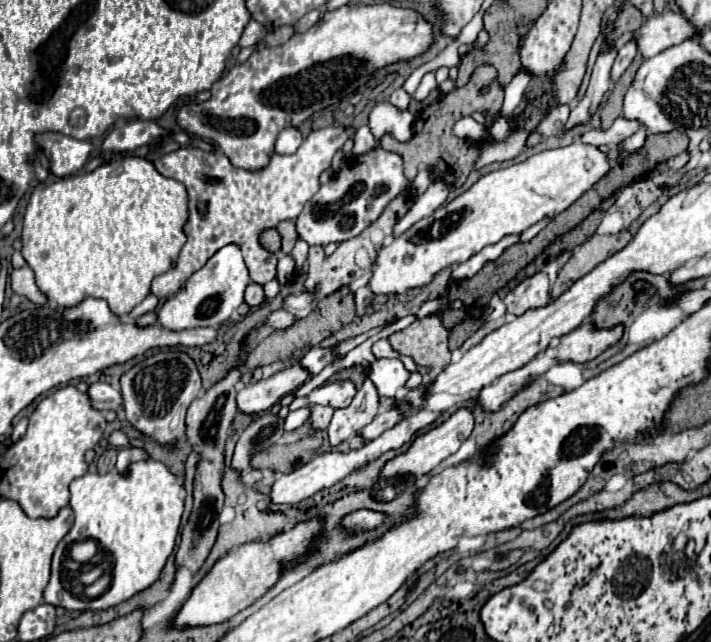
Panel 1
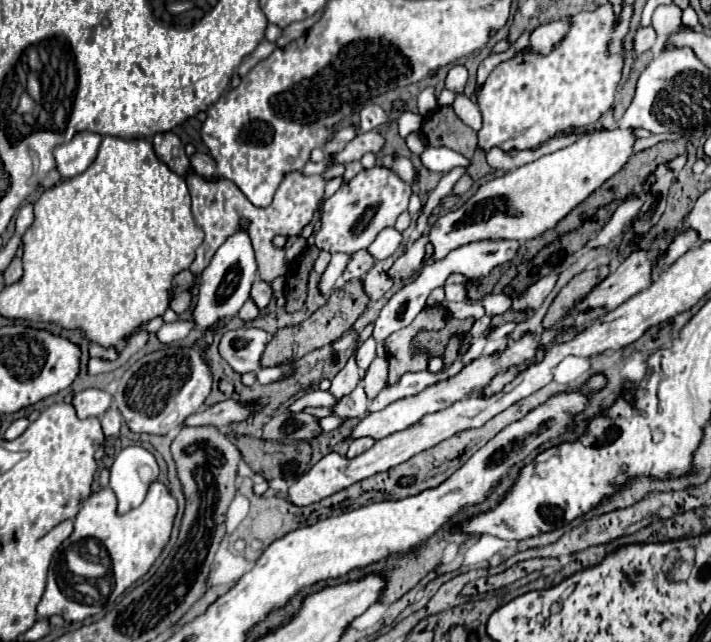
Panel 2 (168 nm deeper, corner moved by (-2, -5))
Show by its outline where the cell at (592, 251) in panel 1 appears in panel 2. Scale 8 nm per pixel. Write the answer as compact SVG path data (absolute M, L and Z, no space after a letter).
M599 269L593 271L581 271L579 275L575 275L553 299L545 319L543 319L543 327L555 327L555 323L559 323L559 319L583 297L587 295L587 291L591 291L591 287L595 287L595 283L599 283Z

